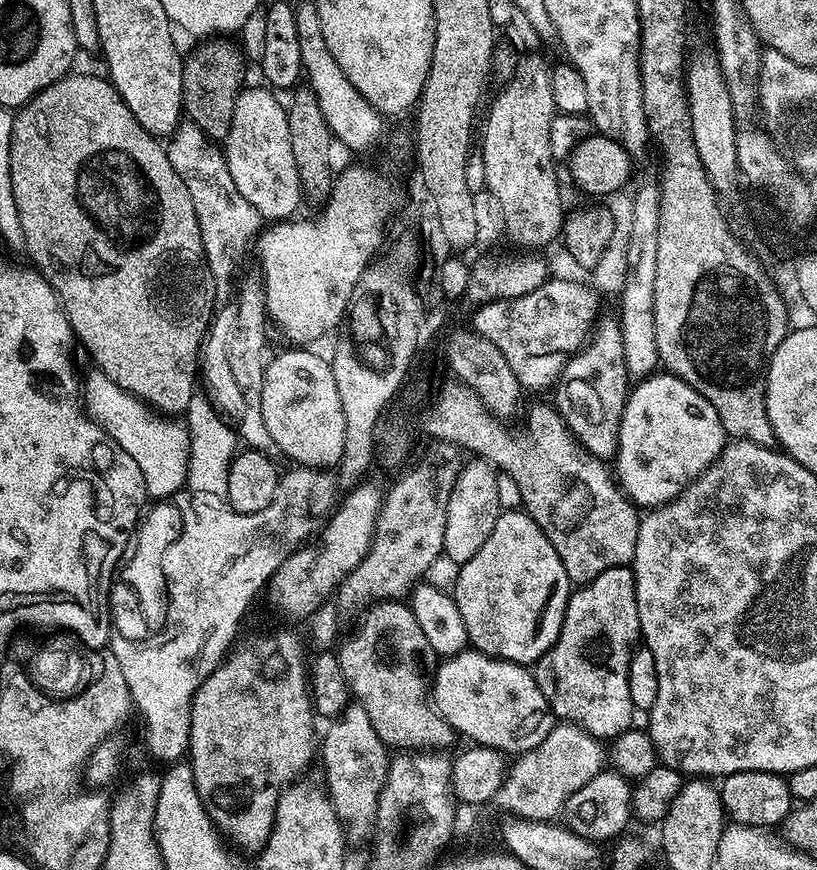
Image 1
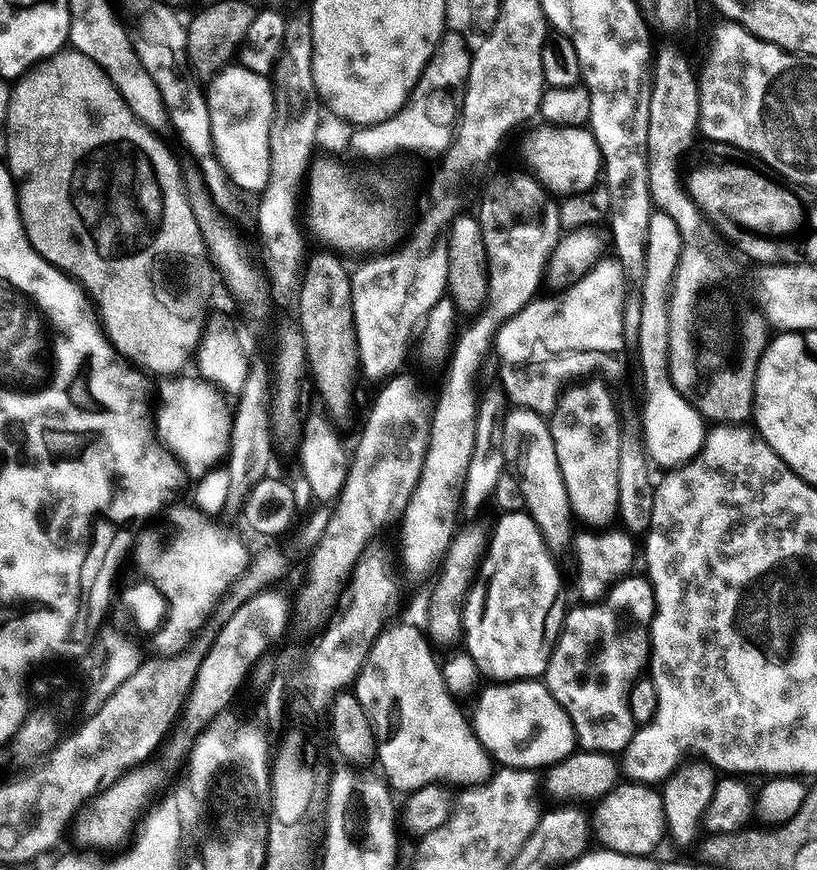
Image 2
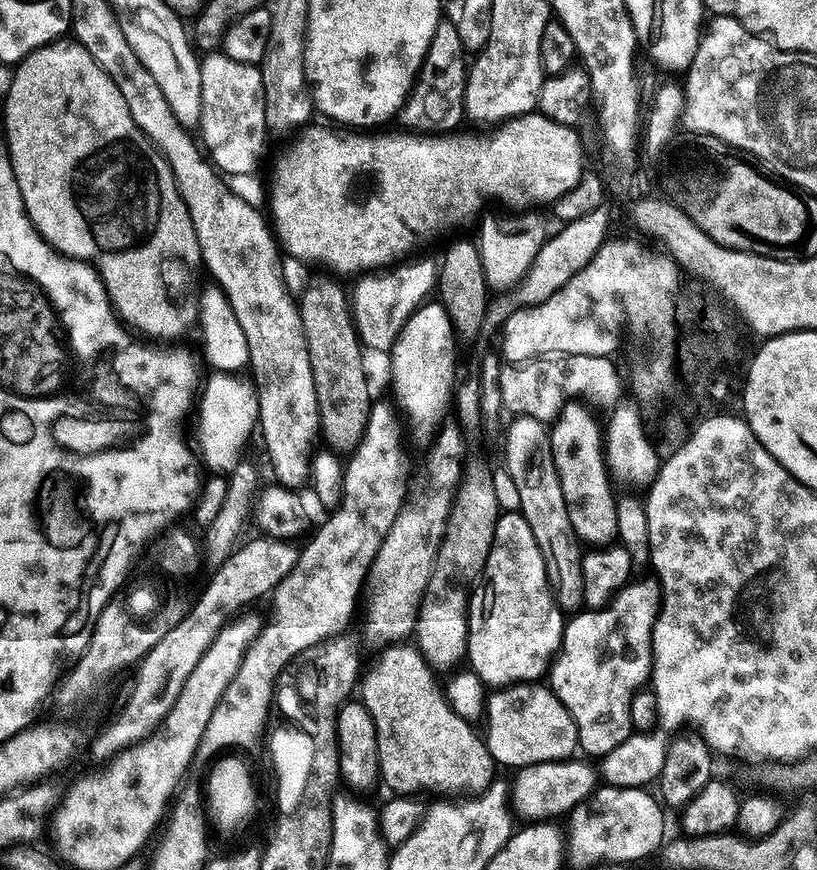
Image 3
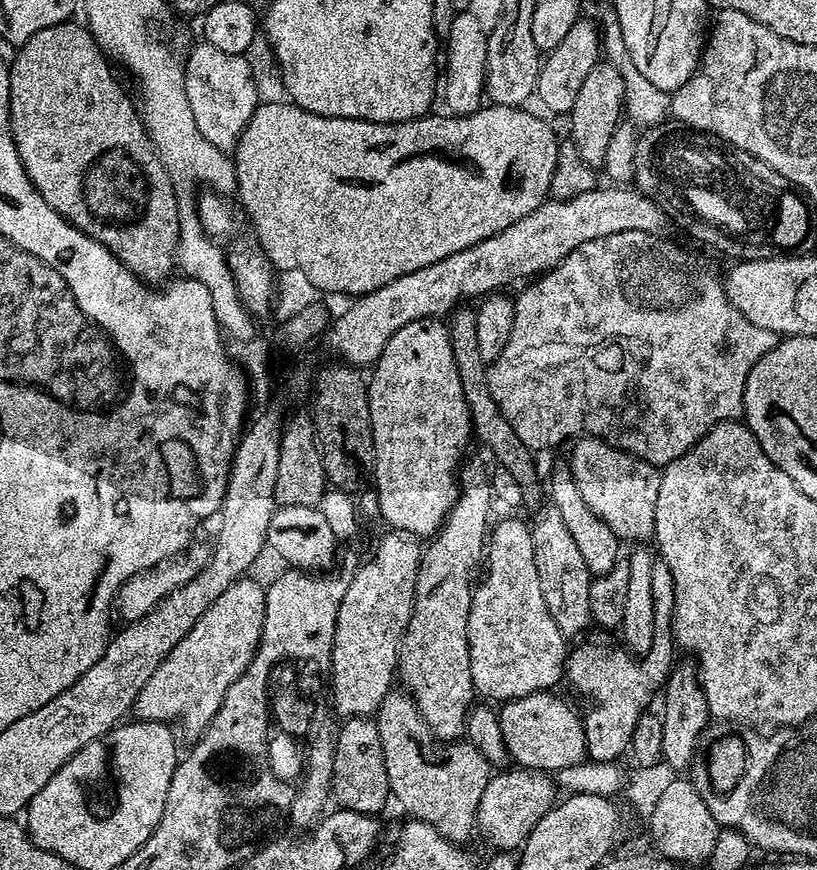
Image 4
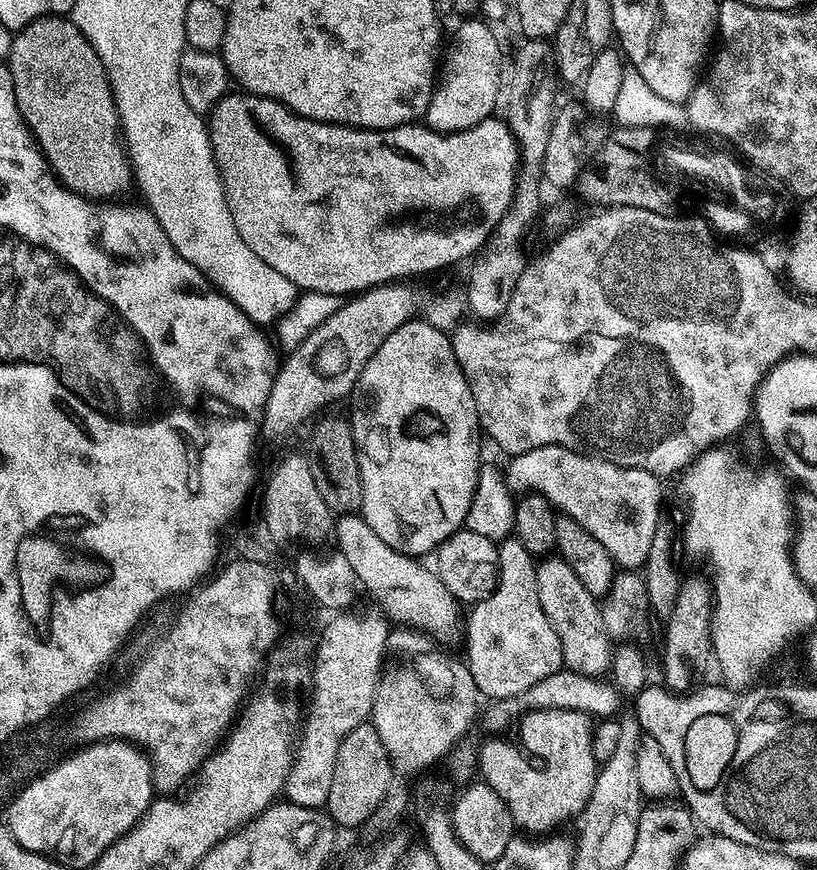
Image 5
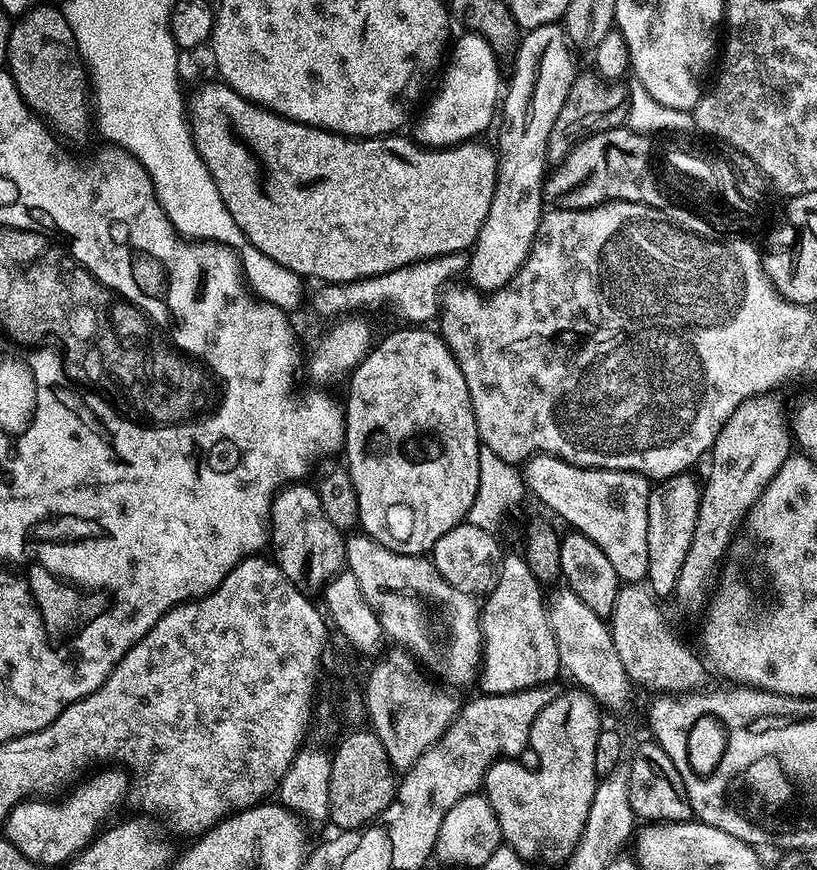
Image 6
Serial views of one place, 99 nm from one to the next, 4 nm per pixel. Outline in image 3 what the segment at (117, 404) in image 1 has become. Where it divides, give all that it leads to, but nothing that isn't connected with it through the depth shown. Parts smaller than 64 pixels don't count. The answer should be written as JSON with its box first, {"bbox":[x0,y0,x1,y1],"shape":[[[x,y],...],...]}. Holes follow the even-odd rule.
{"bbox":[198,371,260,476],"shape":[[[213,371],[210,375],[212,375],[209,379],[208,377],[205,379],[200,399],[198,402],[198,412],[200,408],[200,418],[198,420],[198,440],[200,442],[200,448],[198,444],[198,450],[201,456],[201,459],[203,460],[203,463],[205,464],[205,467],[208,469],[208,467],[212,468],[212,472],[216,474],[221,474],[224,476],[230,475],[231,472],[233,472],[236,467],[240,466],[243,463],[244,457],[242,457],[242,454],[244,452],[243,448],[247,444],[252,432],[255,433],[255,430],[257,429],[258,423],[259,423],[259,415],[260,415],[260,399],[257,397],[257,390],[255,386],[255,381],[252,380],[252,378],[249,375],[246,375],[242,372],[217,372]]]}

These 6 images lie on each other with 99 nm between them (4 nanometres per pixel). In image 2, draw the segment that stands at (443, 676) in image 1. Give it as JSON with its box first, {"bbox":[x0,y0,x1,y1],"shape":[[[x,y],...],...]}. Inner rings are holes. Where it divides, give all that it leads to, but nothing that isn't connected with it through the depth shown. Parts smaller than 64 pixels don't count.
{"bbox":[470,679,577,770],"shape":[[[539,679],[509,680],[507,682],[488,682],[484,689],[479,689],[480,697],[476,700],[476,709],[470,712],[470,723],[476,737],[482,742],[497,765],[505,768],[530,768],[544,770],[567,760],[577,751],[576,731],[562,706],[550,694],[547,684]]]}

